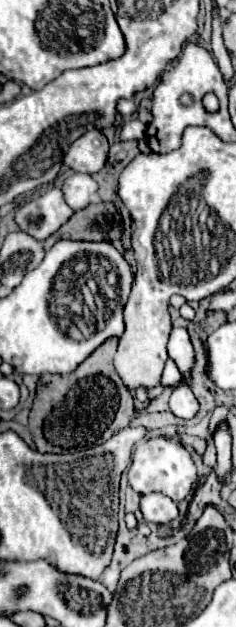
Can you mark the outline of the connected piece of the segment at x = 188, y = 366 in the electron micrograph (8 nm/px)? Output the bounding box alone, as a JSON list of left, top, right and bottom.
[168,327,194,377]

